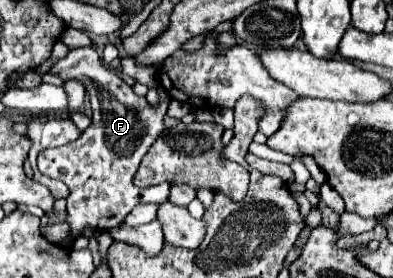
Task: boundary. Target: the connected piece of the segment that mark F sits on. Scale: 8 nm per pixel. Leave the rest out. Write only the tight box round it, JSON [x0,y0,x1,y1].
[38,48,170,238]

